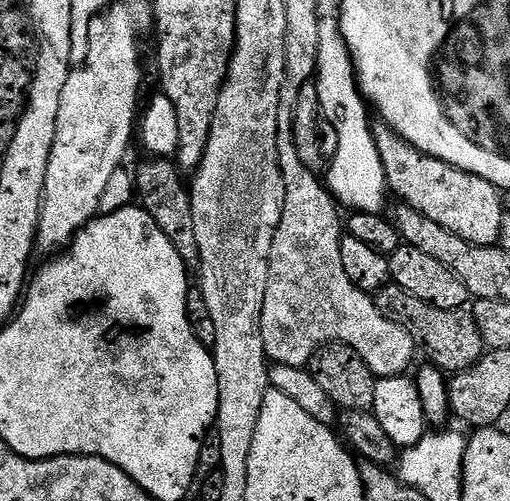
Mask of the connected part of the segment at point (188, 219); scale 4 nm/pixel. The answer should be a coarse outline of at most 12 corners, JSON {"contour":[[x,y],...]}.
{"contour":[[175,161],[135,171],[139,205],[199,267],[192,195]]}

